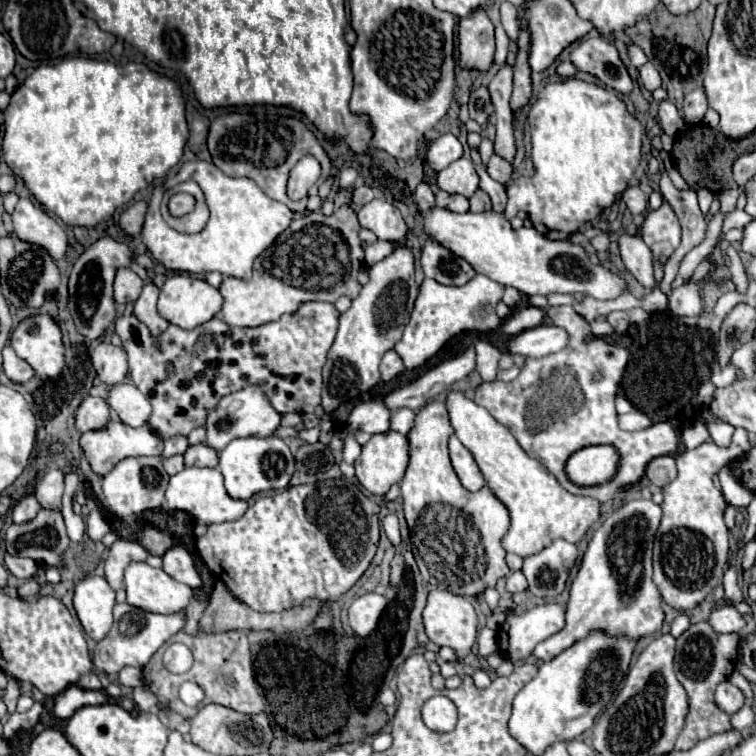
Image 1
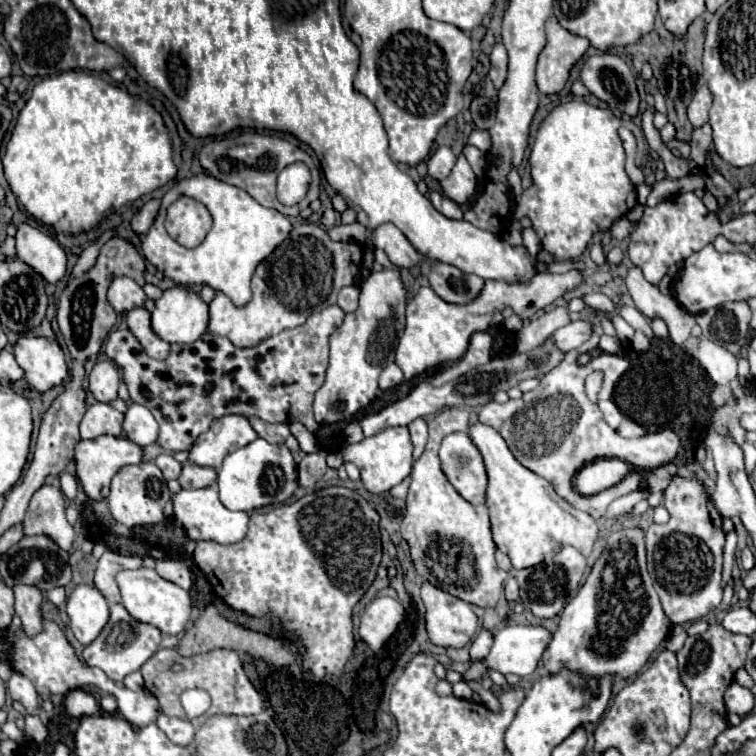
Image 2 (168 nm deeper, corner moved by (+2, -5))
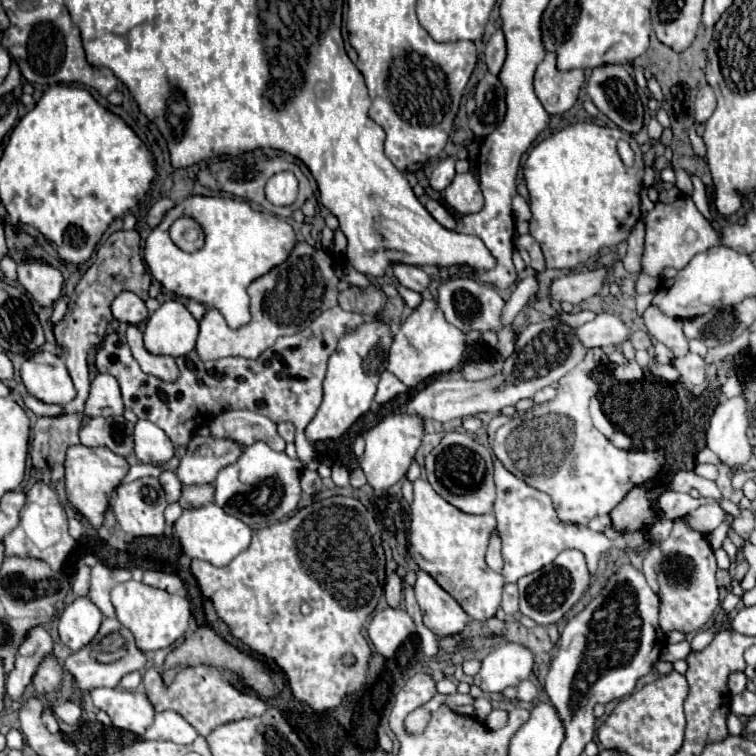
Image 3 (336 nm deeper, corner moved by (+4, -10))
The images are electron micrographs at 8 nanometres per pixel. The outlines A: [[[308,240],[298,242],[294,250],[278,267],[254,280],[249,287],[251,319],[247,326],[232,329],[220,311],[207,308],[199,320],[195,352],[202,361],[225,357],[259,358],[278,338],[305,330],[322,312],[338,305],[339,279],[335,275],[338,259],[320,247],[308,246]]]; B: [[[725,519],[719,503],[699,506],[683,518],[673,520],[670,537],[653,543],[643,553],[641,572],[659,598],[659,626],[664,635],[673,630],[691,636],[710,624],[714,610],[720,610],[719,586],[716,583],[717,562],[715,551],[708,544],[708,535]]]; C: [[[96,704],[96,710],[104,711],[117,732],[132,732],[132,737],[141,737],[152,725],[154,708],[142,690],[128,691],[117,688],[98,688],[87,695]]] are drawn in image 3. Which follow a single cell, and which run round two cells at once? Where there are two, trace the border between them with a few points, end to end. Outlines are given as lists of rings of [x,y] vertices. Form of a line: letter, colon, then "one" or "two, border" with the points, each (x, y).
A: one
B: two, border (684, 517), (683, 519), (690, 527), (707, 536)
C: one

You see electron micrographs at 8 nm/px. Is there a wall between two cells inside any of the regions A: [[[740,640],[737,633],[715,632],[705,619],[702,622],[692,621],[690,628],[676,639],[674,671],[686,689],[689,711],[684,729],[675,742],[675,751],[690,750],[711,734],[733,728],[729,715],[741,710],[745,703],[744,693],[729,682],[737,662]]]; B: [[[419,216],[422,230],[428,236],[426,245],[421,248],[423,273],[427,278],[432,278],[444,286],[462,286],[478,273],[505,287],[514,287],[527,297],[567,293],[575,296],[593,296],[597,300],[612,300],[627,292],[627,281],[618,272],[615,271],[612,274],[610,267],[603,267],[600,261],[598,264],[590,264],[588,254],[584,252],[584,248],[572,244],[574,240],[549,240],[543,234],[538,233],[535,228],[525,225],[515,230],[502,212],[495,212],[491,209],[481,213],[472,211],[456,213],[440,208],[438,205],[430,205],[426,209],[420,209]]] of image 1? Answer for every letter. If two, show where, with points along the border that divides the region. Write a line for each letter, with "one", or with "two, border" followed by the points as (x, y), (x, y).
A: two, border (728, 680), (722, 681), (714, 691), (714, 701), (728, 715)
B: two, border (428, 239), (436, 241), (461, 257), (477, 272)

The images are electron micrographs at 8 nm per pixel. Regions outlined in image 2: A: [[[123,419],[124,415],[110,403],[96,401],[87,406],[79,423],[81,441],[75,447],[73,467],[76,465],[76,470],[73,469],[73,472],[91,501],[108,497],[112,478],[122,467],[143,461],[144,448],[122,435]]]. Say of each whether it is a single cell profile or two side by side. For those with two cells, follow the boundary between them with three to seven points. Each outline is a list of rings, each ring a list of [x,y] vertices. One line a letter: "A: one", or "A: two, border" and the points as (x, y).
A: two, border (121, 435), (100, 434), (94, 438), (81, 439)

